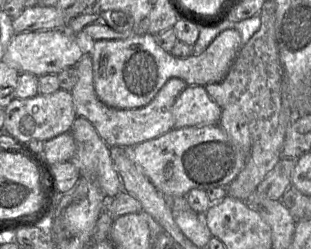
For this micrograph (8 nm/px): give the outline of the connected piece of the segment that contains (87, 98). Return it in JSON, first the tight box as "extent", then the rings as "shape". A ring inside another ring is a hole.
{"extent":[71,52,188,148],"shape":[[[84,52],[75,66],[78,80],[71,90],[77,116],[87,119],[109,147],[132,148],[137,144],[158,138],[174,128],[173,105],[178,95],[188,86],[180,78],[170,78],[150,103],[134,109],[117,109],[107,106],[95,93],[93,61],[90,53]]]}

